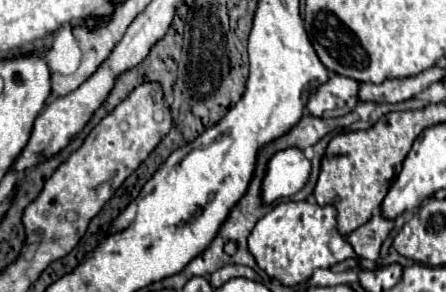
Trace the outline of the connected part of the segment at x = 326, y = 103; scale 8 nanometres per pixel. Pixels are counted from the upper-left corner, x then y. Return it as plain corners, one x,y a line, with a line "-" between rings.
331,73
329,79
309,97
307,111
315,117
343,117
359,101
359,81

